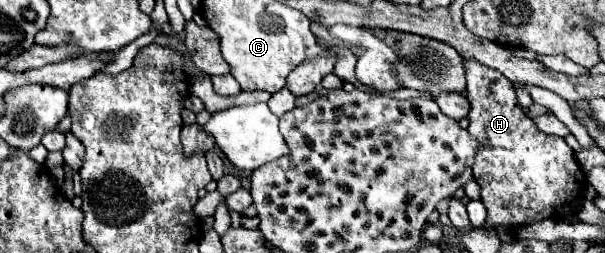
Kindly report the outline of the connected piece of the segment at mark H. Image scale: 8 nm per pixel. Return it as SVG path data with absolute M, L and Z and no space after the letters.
M465 60L465 72L467 72L467 98L471 104L467 130L479 142L473 158L475 160L473 178L481 186L479 200L487 208L487 220L483 228L497 228L497 226L517 228L545 218L565 220L567 216L573 216L583 204L585 190L587 190L585 172L577 164L573 150L567 146L563 138L545 134L535 126L535 122L521 110L513 84L501 72L473 60Z

